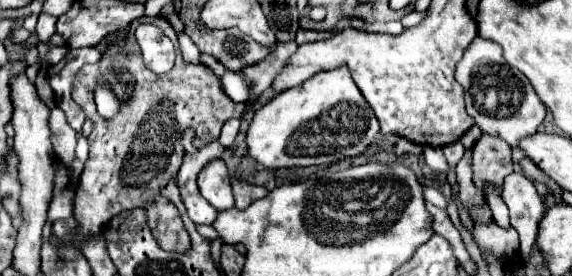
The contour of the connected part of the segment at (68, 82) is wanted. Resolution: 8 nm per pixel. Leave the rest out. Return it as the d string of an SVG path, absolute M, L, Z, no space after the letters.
M93 47L71 49L59 64L49 66L49 70L47 70L49 72L49 84L55 92L55 102L65 112L71 128L75 128L77 132L81 130L81 124L85 120L85 112L73 100L73 96L71 96L73 88L71 86L73 86L75 76L79 74L81 66L85 66L87 62L99 62L99 58L101 58L101 52Z

